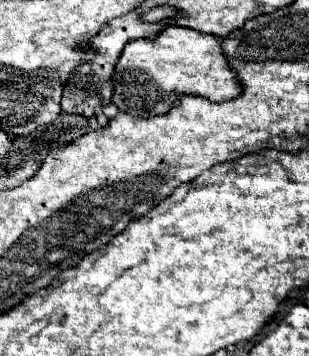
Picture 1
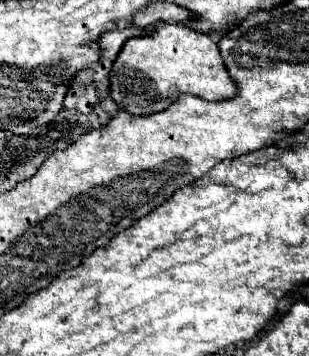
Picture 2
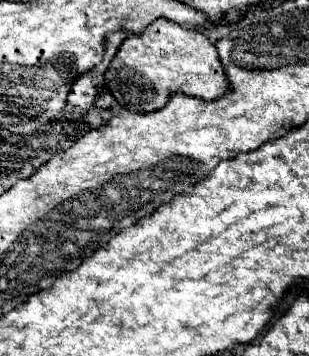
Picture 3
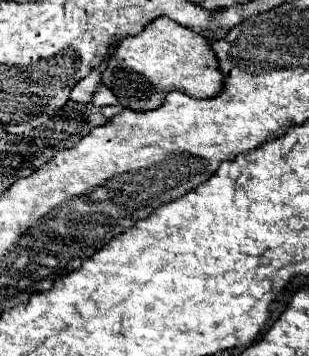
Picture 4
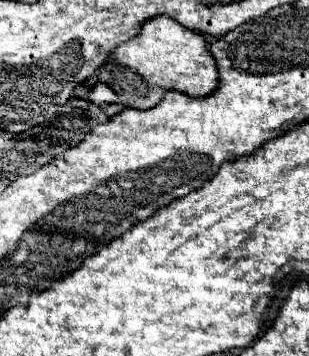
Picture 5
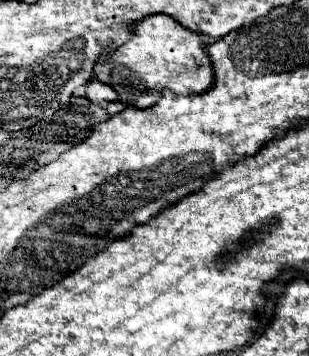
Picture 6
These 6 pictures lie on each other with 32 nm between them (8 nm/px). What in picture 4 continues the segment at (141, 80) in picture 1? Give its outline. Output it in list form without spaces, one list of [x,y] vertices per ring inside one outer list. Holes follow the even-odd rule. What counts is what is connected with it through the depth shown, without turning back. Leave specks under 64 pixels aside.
[[[164,16],[146,24],[134,38],[120,42],[100,78],[116,94],[118,104],[132,110],[158,108],[172,90],[180,90],[192,98],[212,98],[222,88],[218,60],[208,40]]]

